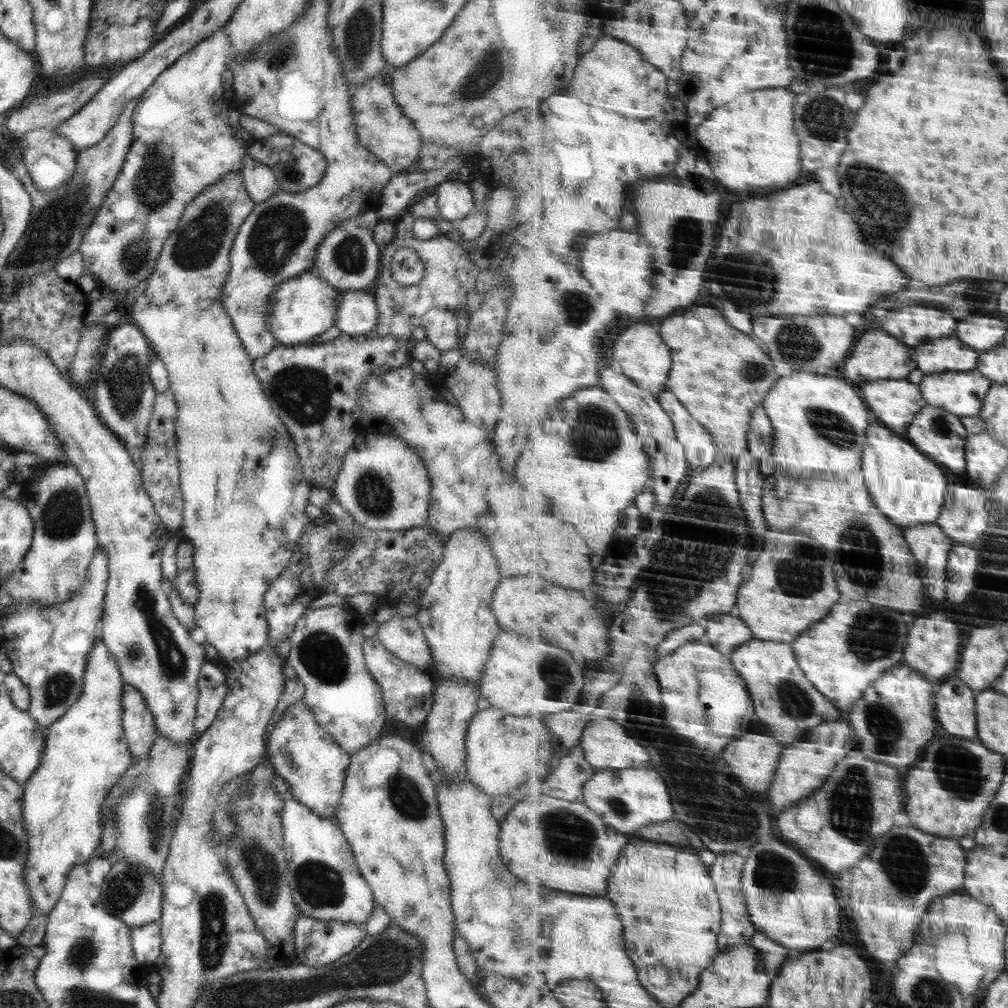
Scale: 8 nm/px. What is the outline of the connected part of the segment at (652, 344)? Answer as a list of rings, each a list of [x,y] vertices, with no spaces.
[[[636,324],[630,330],[624,331],[613,348],[614,363],[619,365],[619,369],[624,374],[636,381],[642,388],[647,388],[656,394],[668,390],[670,372],[672,372],[672,347],[664,340],[661,329],[656,330],[652,324]]]

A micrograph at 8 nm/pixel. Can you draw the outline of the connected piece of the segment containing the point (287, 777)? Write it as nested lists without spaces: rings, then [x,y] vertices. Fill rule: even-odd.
[[[303,700],[288,706],[267,738],[267,756],[275,774],[288,784],[294,800],[320,816],[334,818],[342,796],[349,754],[314,720]]]

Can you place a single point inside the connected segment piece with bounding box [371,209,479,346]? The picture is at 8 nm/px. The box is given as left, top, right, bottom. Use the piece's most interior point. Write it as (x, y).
(449, 274)

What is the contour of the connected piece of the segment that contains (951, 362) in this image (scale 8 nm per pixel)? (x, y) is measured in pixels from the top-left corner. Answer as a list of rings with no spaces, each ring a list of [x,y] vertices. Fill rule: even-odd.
[[[961,338],[936,339],[917,347],[916,360],[926,374],[946,371],[976,371],[982,352],[967,345]]]

